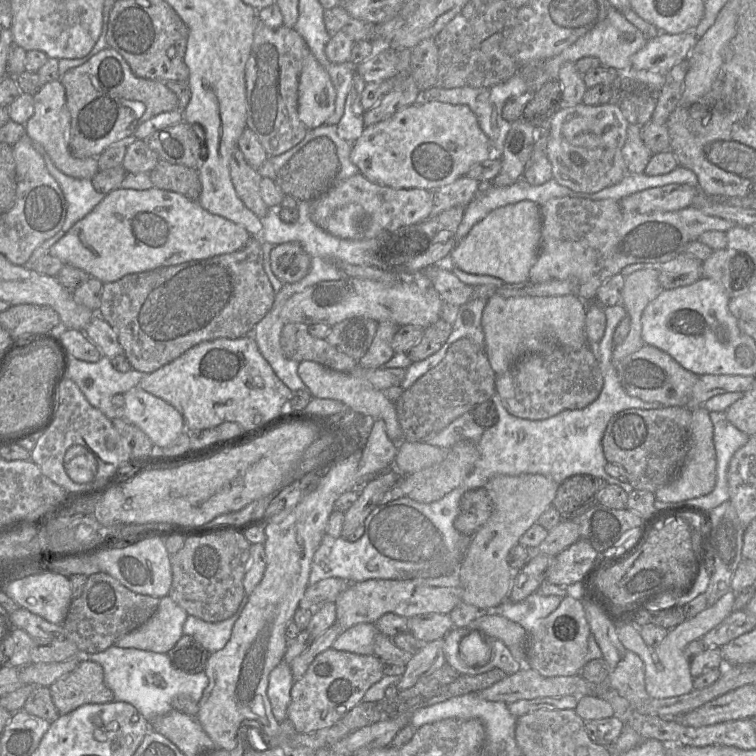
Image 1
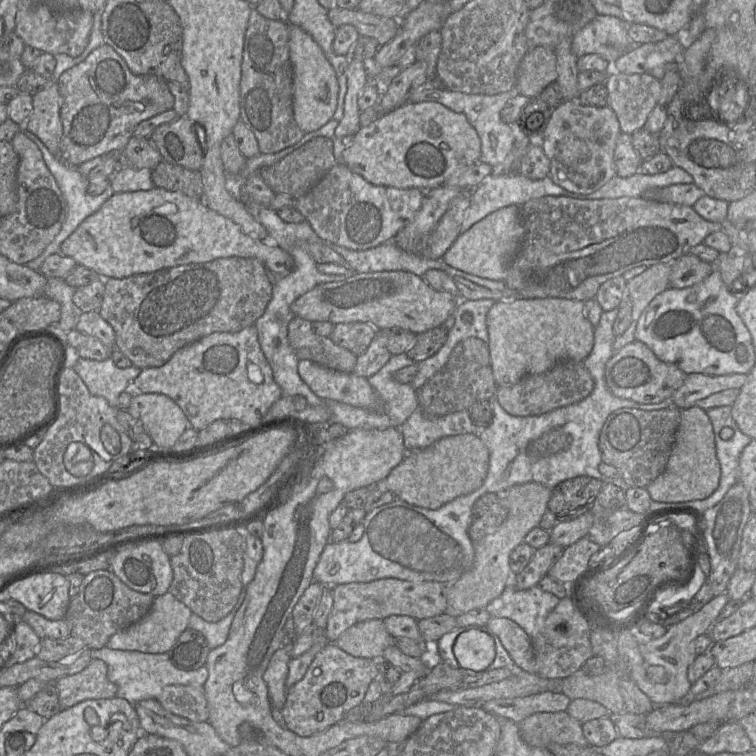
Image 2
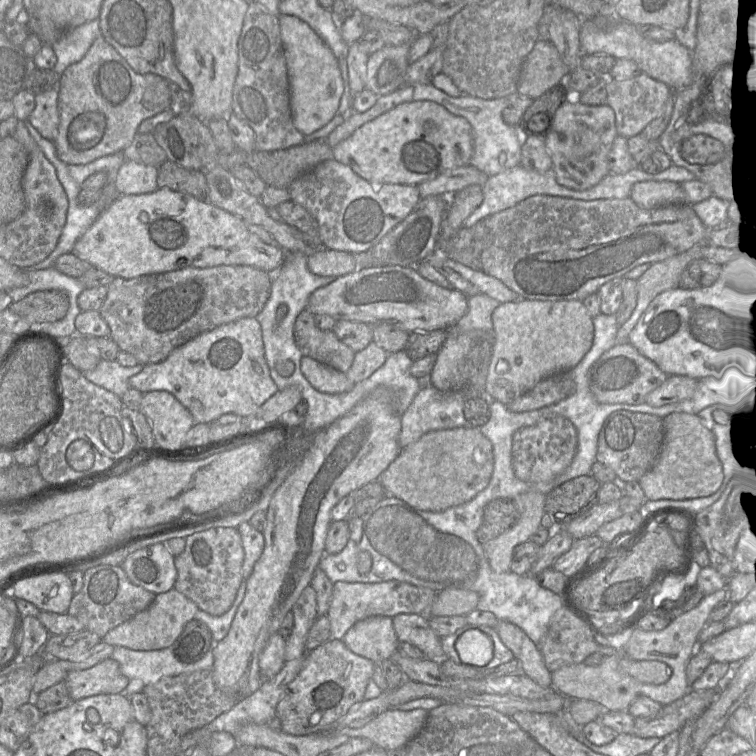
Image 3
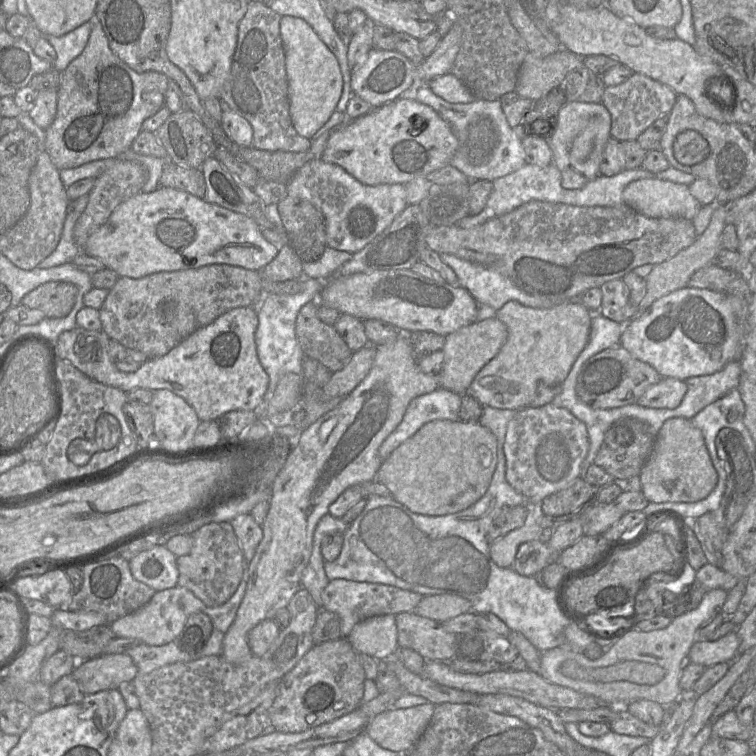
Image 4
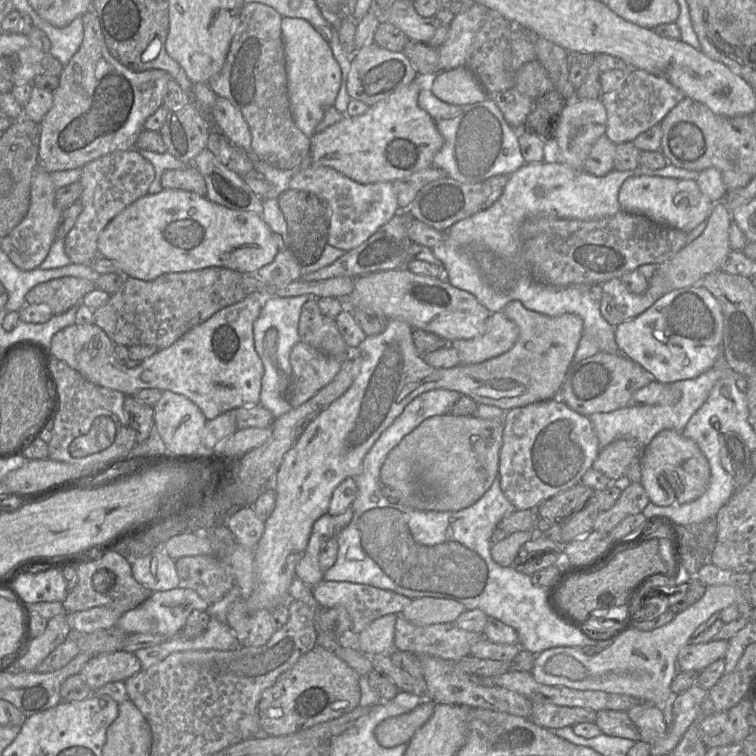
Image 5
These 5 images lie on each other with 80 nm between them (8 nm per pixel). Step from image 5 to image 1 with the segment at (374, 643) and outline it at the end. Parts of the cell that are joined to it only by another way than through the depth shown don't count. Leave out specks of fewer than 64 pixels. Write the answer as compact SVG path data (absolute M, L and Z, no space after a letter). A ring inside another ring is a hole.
M359 623L344 630L333 642L332 648L361 655L374 654L374 639L380 633L373 623Z

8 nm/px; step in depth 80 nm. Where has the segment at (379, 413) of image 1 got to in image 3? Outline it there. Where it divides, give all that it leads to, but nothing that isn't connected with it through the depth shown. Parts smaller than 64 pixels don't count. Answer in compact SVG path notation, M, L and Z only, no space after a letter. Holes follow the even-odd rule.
M303 356L300 365L305 378L320 392L338 394L348 392L355 386L348 379L346 373L340 372L311 357Z

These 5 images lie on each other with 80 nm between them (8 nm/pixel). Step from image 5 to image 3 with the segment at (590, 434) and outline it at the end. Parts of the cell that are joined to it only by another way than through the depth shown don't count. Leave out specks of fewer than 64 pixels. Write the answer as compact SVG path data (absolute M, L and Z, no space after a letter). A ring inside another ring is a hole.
M556 416L535 425L523 427L513 435L512 465L515 476L526 483L548 482L560 475L572 462L578 445L577 430L573 423Z

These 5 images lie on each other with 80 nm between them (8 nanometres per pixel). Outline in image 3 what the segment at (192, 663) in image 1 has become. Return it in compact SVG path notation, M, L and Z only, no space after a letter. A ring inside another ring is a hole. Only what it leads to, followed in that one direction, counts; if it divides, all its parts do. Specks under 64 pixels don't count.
M189 621L179 638L170 646L181 662L194 663L202 659L212 645L212 632L202 621Z

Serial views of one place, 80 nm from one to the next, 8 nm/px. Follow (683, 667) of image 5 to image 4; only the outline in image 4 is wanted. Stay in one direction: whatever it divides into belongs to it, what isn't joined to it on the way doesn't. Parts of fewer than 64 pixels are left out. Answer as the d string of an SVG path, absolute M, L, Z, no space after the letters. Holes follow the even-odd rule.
M737 631L718 640L697 640L688 654L688 661L708 668L718 663L731 663L738 656L740 639Z

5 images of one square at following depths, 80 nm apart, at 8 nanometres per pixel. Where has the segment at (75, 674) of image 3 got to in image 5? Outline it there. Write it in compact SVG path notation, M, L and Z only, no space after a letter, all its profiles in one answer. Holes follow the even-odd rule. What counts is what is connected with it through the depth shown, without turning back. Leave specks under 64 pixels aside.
M120 650L92 656L80 674L93 691L110 682L125 681L141 669L134 653Z

